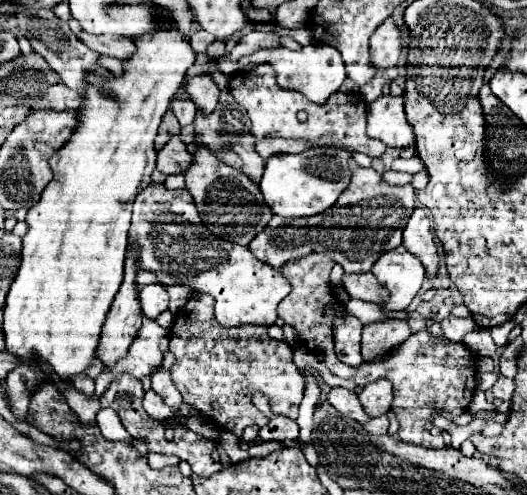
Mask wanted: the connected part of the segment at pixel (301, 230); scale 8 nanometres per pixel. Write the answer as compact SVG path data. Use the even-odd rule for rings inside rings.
M349 159L349 167L353 173L353 181L349 189L345 189L345 193L339 197L337 205L333 205L333 209L305 219L283 219L273 215L269 227L257 233L257 237L249 243L249 251L275 269L283 267L285 263L297 261L313 251L319 251L333 257L347 273L371 271L381 253L393 251L401 245L401 233L415 209L415 189L411 185L389 185L383 181L381 173L371 167L359 167L355 159Z

